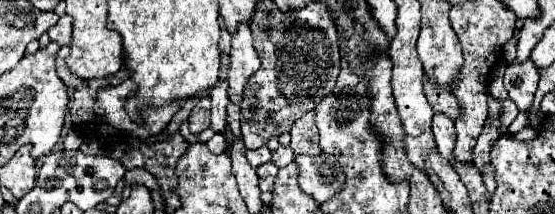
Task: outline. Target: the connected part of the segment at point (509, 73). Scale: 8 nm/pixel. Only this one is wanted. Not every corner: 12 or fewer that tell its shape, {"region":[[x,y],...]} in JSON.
{"region":[[507,64],[503,84],[521,112],[531,108],[539,70]]}

